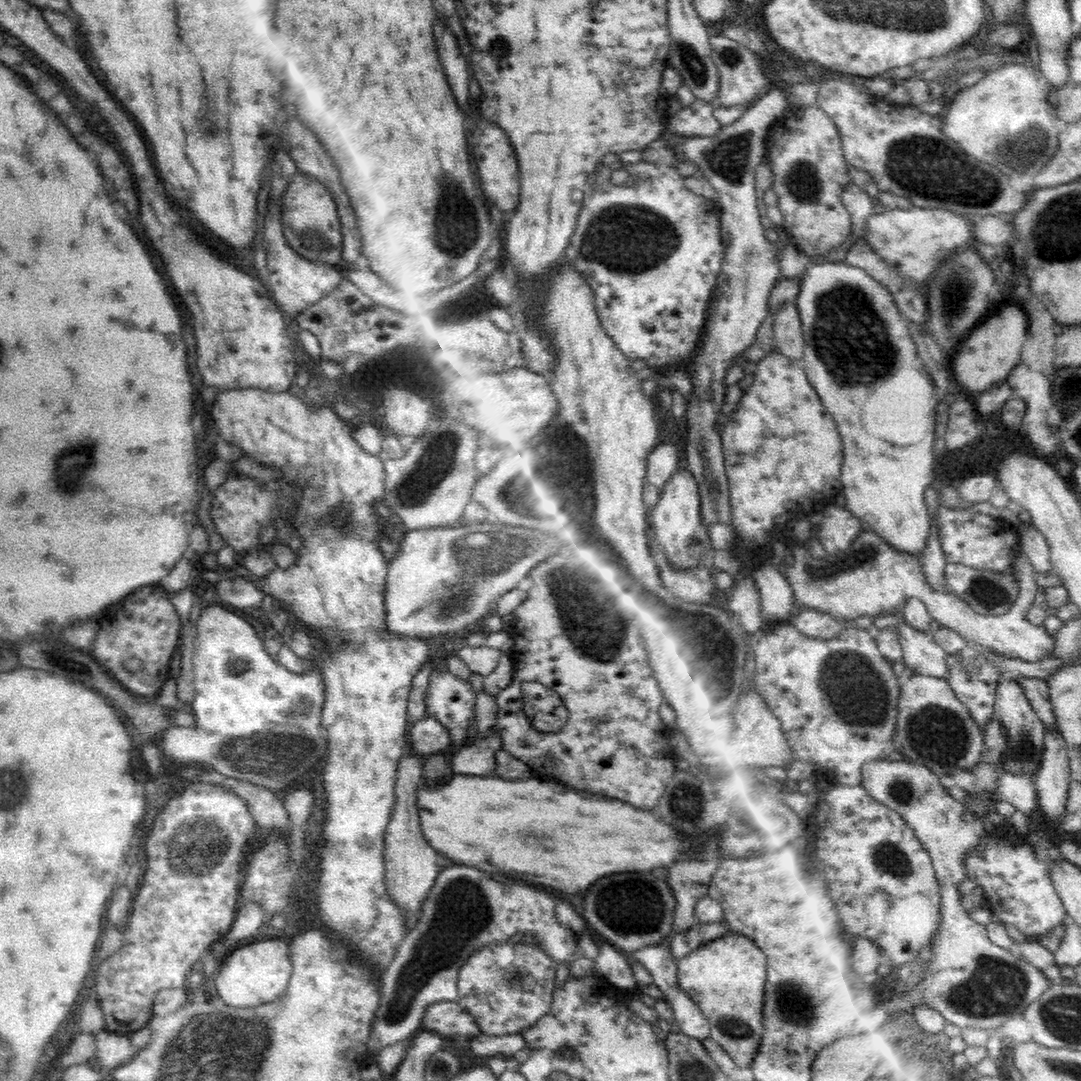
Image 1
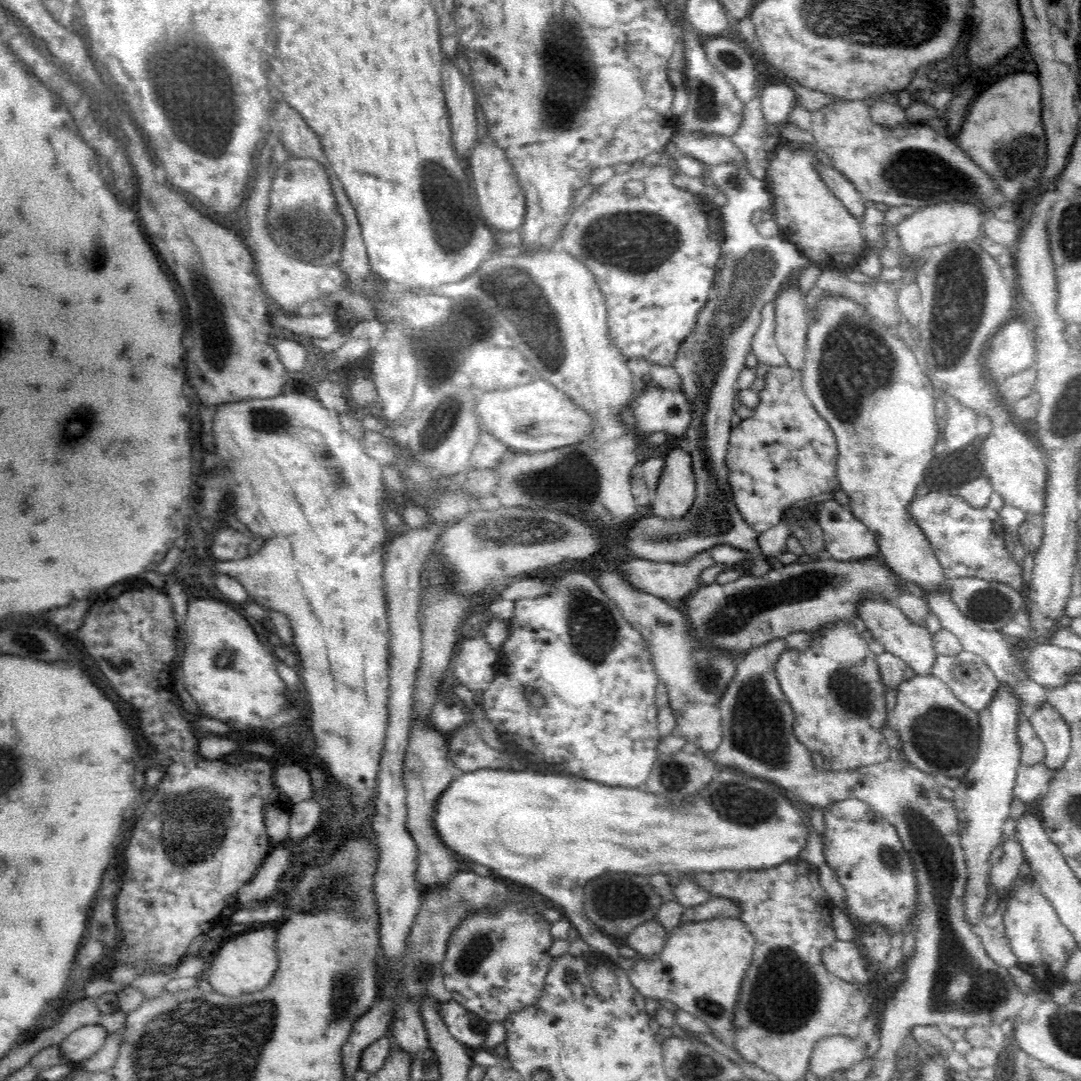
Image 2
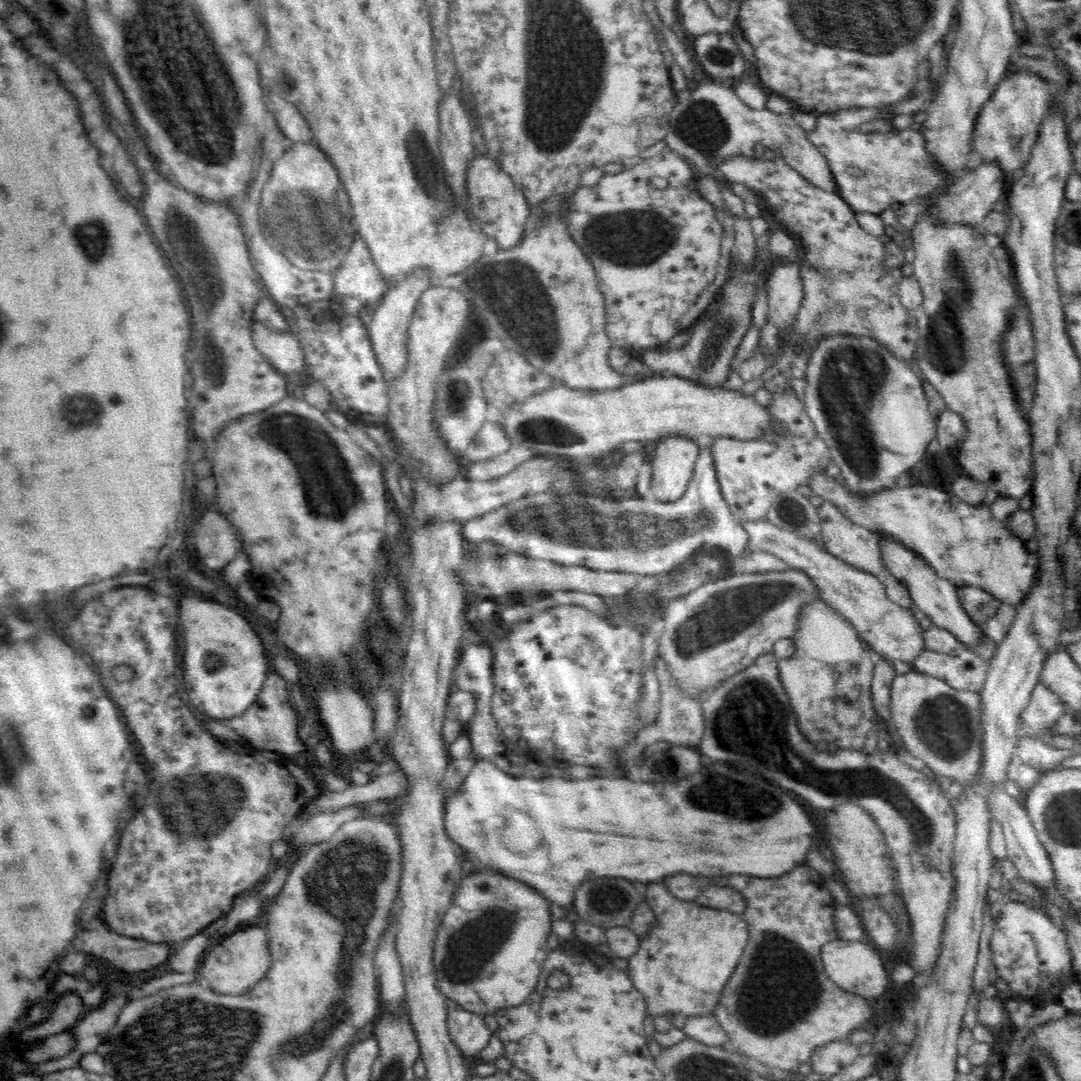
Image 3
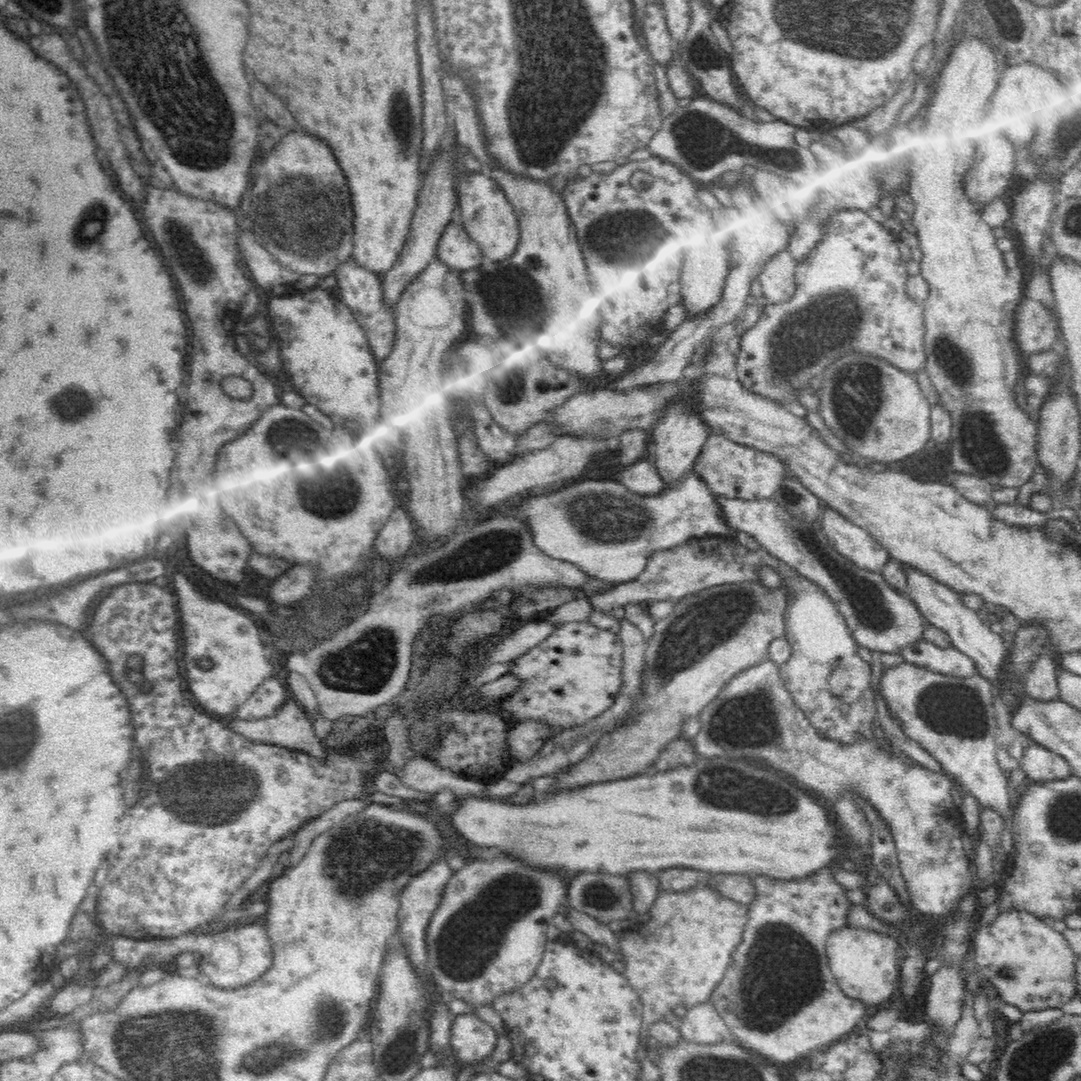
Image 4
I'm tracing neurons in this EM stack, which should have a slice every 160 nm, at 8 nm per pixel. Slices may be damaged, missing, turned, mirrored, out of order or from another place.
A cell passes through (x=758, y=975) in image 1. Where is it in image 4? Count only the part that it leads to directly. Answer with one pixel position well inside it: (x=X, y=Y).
(x=678, y=958)

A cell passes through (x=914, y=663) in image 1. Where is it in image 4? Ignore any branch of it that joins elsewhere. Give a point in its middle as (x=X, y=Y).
(x=884, y=619)

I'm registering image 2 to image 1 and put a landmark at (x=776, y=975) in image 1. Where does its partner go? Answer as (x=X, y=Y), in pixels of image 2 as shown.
(x=771, y=968)

